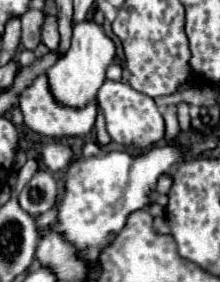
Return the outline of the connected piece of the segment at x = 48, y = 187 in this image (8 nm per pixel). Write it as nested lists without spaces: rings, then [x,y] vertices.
[[[41,169],[33,175],[33,179],[25,185],[25,189],[19,195],[19,205],[33,217],[39,213],[49,211],[55,205],[57,199],[57,181],[55,177]]]

